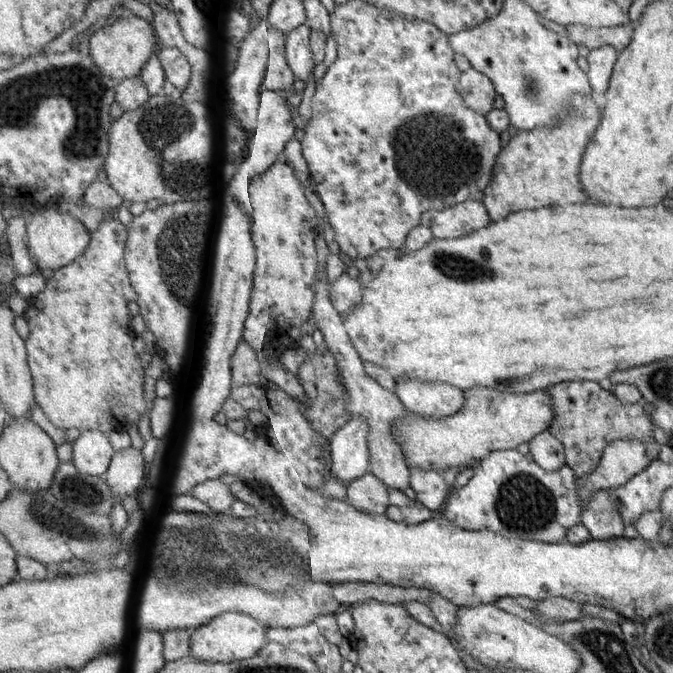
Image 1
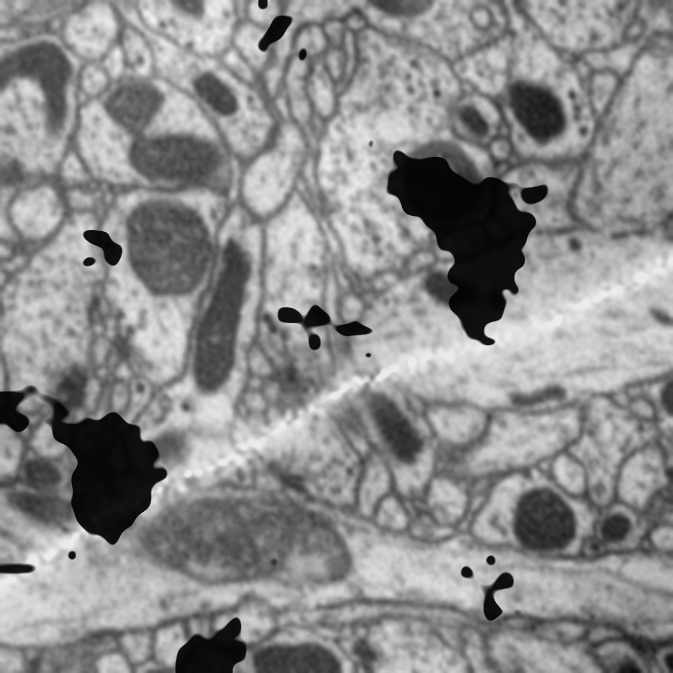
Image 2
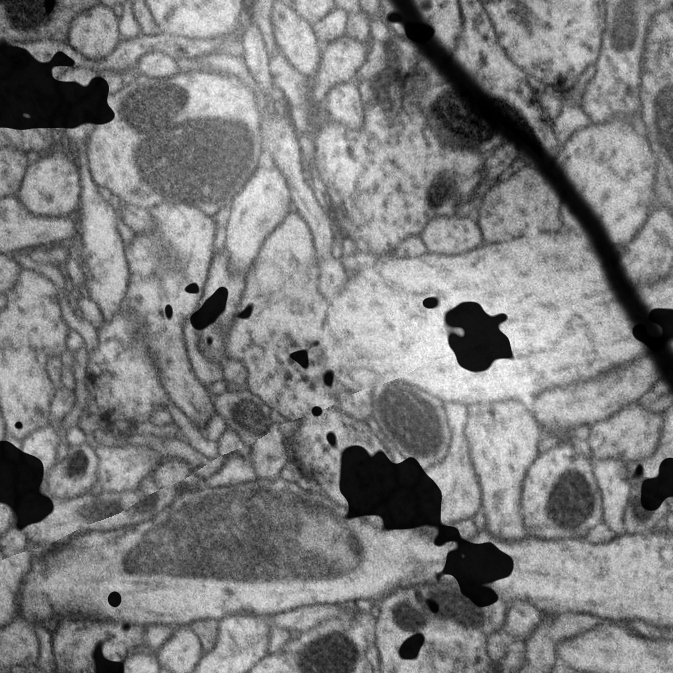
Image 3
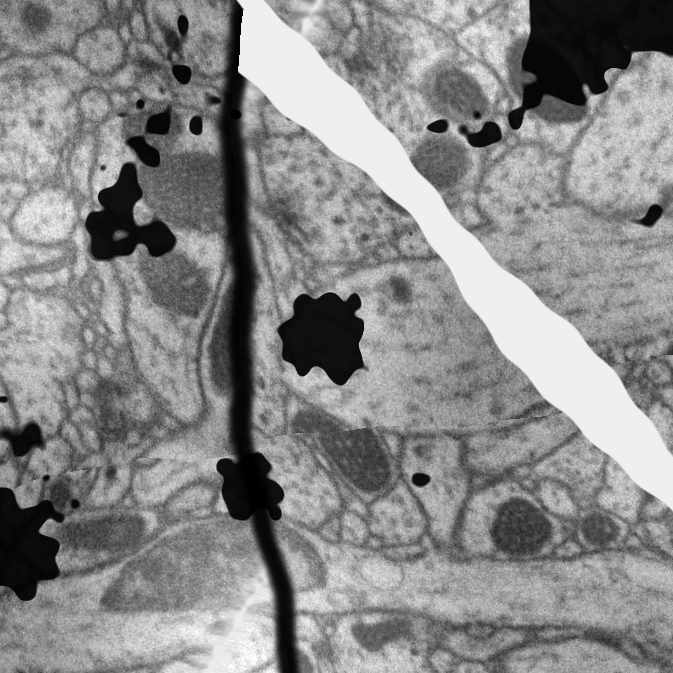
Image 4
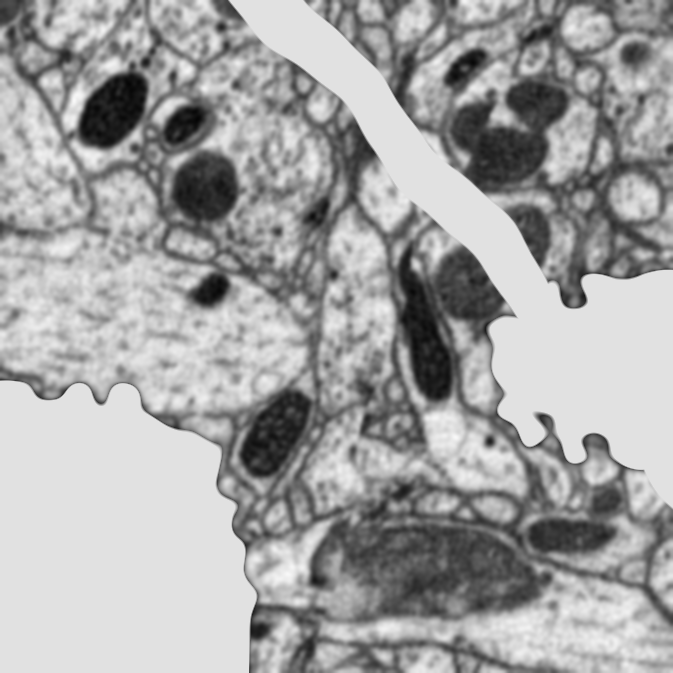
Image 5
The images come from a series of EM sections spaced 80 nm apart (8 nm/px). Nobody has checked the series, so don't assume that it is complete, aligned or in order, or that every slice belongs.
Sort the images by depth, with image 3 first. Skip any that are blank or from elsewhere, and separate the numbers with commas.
3, 4, 5, 2, 1

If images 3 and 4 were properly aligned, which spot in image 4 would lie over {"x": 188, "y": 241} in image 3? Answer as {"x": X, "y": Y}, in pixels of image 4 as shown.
{"x": 193, "y": 267}

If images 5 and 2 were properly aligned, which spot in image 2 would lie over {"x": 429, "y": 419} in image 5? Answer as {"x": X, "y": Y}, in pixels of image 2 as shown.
{"x": 221, "y": 398}

